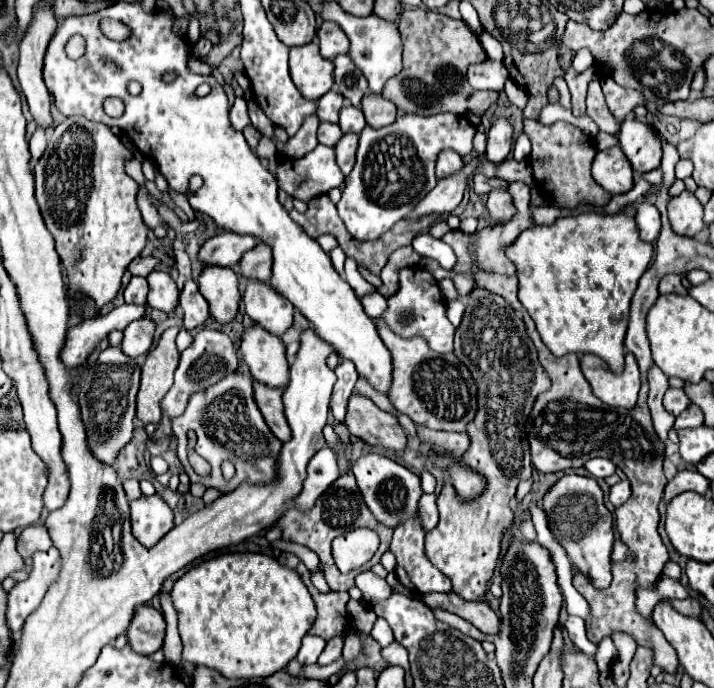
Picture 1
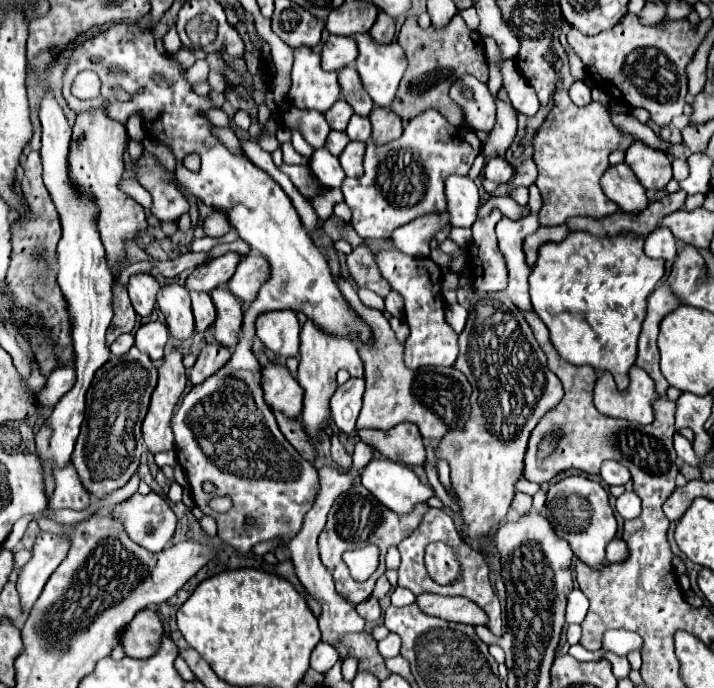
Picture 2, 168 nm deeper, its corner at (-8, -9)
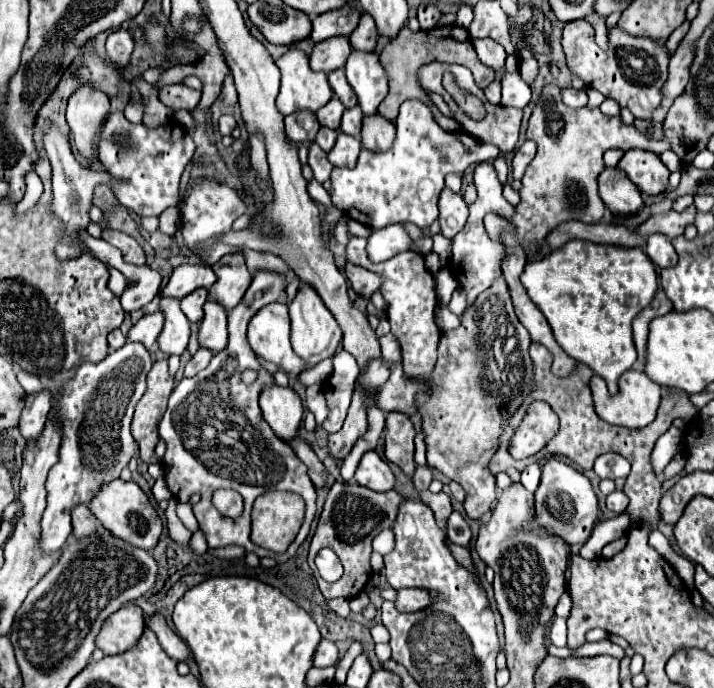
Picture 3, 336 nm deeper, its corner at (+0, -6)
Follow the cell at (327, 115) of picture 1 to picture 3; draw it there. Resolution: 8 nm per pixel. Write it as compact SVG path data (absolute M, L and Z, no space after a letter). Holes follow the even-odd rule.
M332 97L322 109L316 111L316 117L318 117L318 121L320 121L322 127L338 129L342 113L344 113L344 105L340 105L340 101L336 97Z

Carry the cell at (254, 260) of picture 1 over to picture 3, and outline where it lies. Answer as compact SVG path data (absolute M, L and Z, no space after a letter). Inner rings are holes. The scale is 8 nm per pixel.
M244 253L224 255L216 265L212 265L212 269L218 279L210 287L210 299L218 301L230 311L240 303L252 281L252 273L244 265Z

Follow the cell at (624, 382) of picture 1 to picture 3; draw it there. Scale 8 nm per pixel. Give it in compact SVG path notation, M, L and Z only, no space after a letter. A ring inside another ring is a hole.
M628 369L626 373L622 373L620 383L618 383L618 393L610 395L606 389L606 383L602 377L594 375L590 379L590 389L592 389L592 397L594 397L594 409L596 413L610 425L622 425L622 427L630 427L630 429L640 429L650 425L656 419L656 409L660 403L660 385L656 385L646 373L636 371L636 369Z

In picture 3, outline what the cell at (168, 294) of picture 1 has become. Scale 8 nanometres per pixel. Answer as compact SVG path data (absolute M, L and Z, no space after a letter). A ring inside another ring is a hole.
M160 297L160 311L164 313L164 329L158 337L158 347L168 355L182 355L190 337L190 321L174 297Z

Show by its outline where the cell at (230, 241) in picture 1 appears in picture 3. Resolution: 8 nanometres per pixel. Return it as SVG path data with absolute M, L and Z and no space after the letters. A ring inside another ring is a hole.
M184 263L174 269L168 285L162 289L164 297L176 297L182 299L194 289L200 287L212 287L216 281L216 273L210 265L204 263Z

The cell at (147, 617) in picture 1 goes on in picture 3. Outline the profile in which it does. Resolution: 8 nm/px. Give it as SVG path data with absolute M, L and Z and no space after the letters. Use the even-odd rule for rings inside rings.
M128 603L122 609L118 609L112 617L108 617L108 621L102 625L96 637L96 645L106 655L126 653L136 647L144 627L146 623L144 623L142 609L134 603Z

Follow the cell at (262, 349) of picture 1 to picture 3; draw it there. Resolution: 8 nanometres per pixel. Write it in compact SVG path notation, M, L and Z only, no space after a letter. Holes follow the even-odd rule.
M278 383L264 385L260 393L260 409L268 425L282 441L290 441L298 435L304 409L298 393L292 387L280 387Z

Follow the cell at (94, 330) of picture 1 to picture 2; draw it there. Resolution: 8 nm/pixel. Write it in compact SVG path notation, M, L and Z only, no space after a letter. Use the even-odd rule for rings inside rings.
M72 364L54 370L48 376L44 388L38 394L38 404L40 406L54 406L72 388L74 382L76 382L76 374L74 374L74 366Z

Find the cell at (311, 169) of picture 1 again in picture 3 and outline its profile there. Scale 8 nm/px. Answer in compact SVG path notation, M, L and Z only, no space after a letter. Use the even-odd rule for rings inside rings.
M312 143L312 145L308 147L308 165L312 167L312 171L314 171L314 179L316 179L318 183L328 181L330 171L332 171L332 163L328 161L326 153L324 153L316 143Z

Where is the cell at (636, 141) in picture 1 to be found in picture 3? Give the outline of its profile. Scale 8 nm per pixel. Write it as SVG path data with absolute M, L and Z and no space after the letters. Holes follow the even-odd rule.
M630 149L620 159L618 167L646 195L660 195L660 193L664 193L664 189L668 185L670 171L660 161L660 157L650 151Z

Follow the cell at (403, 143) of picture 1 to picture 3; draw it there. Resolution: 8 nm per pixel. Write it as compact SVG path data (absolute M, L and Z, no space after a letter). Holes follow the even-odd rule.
M404 101L396 119L396 141L384 153L360 151L354 169L332 169L332 201L350 219L364 223L370 229L380 229L390 223L414 223L422 231L438 219L438 195L444 187L444 177L452 171L464 171L472 163L492 161L500 149L490 143L476 141L464 131L444 131L436 125L432 111L422 101Z

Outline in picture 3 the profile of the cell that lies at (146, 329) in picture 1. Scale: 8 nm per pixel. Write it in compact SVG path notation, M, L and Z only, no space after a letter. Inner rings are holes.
M156 311L152 315L144 315L130 331L128 331L128 339L130 341L138 341L142 343L148 351L154 347L160 331L164 325L164 315L162 311Z

